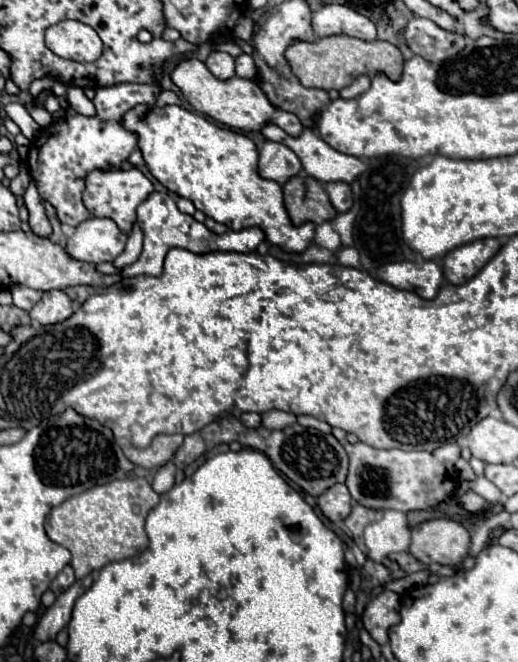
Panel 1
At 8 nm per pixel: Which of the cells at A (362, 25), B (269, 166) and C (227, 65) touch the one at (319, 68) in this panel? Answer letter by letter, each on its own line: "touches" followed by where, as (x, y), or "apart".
A: touches (349, 36)
B: apart
C: apart

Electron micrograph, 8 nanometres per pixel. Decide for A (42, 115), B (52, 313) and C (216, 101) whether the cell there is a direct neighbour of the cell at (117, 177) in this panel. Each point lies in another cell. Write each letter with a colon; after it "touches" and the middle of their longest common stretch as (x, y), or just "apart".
A: apart
B: apart
C: apart

